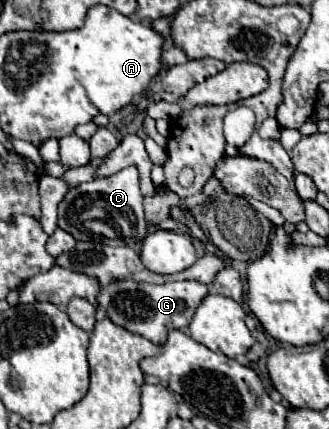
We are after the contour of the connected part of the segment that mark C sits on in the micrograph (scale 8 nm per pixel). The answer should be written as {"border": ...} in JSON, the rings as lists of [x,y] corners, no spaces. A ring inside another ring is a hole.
{"border":[[[124,168],[108,178],[96,178],[92,182],[80,184],[72,188],[58,206],[58,226],[72,234],[76,240],[84,242],[104,242],[104,244],[124,244],[136,246],[148,234],[148,224],[144,220],[144,206],[142,206],[142,192],[140,192],[140,176],[138,168]],[[88,208],[100,210],[100,216],[88,216]]]}

